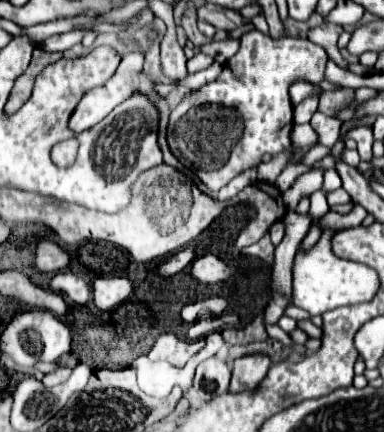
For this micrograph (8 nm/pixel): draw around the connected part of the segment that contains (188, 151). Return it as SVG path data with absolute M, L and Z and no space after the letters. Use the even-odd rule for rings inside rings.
M248 30L240 36L240 48L238 52L224 64L222 74L214 80L204 84L202 88L194 90L192 94L186 94L182 102L172 110L170 114L170 132L168 132L168 144L170 152L186 166L186 160L190 160L190 166L198 168L198 178L208 190L220 190L226 186L232 178L242 174L248 168L256 168L262 164L264 154L280 154L292 148L292 110L290 104L290 86L296 80L304 80L310 84L318 84L324 80L324 68L326 68L326 50L310 40L304 38L280 38L274 40L270 36L264 36L260 30Z

